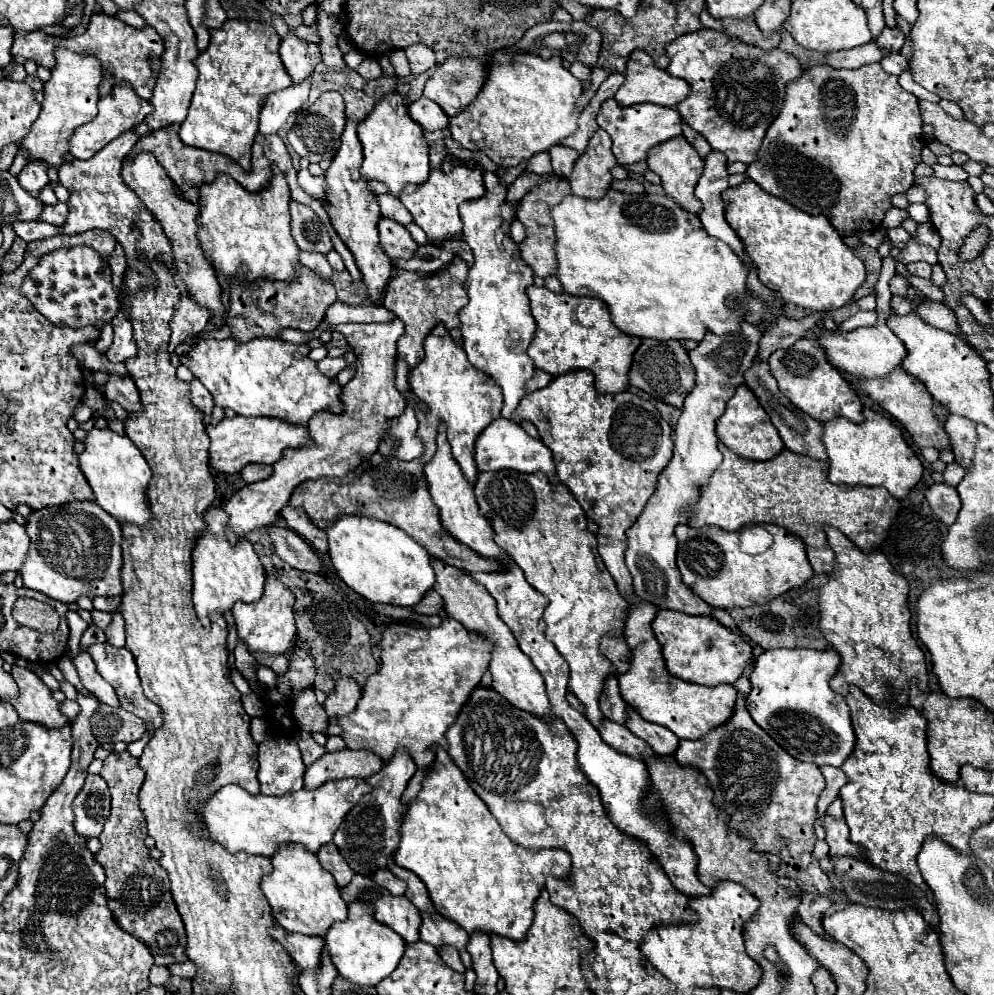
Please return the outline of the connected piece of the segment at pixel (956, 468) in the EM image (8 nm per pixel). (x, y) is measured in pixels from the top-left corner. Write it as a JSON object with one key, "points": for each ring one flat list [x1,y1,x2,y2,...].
{"points":[[952,462,944,470,944,482,948,482,950,486,958,486,958,482,964,478,964,474,966,474,966,470,960,464]]}

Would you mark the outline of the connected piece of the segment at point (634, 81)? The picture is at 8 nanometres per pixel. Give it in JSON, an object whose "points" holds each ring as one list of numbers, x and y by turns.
{"points":[[634,50,626,66,626,82,616,92,616,102,620,106,634,106,640,102,652,102,660,106,674,108,690,92,690,86,660,70,654,58,644,50]]}

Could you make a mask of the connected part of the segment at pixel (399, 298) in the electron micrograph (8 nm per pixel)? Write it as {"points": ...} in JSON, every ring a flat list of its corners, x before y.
{"points":[[454,258,452,264,440,268,438,272,424,274,424,272,408,272,398,268,396,276,388,282,388,292,384,294,382,306,394,312,402,322,404,322,404,334,398,340,398,352,404,356,410,368,414,368,422,358,424,358,424,348,422,342,430,334,430,330,442,322,450,336,456,340,456,344,462,344,462,334,460,334,460,320,458,312,462,306,468,304,468,296,464,290,464,282,468,276,468,266,462,258]]}

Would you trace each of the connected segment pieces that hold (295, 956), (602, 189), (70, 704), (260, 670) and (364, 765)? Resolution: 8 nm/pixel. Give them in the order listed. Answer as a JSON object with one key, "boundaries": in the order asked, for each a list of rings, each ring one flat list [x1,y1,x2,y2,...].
{"boundaries":[[[274,922,272,938,276,938,288,950,292,960,302,970,312,970,320,966,320,952,324,948,324,940,320,936,292,936]],[[596,130,590,138,586,152,580,156,572,176,568,178,576,196,601,199,608,192,612,184,610,168,616,164,610,144,612,140,604,130]],[[66,699,60,704,60,710,69,719,70,723,73,723,78,716,80,707,76,701]],[[254,666,256,668,256,676,258,676,258,680,260,680,260,684,262,686,266,686,266,688,274,688,276,686,276,674,270,670,270,668,266,668,266,666]],[[340,750,340,752,326,752,320,760,316,760,304,774,304,788,314,790,330,780,342,778,368,778,380,768,384,762,368,752,368,750]]]}

